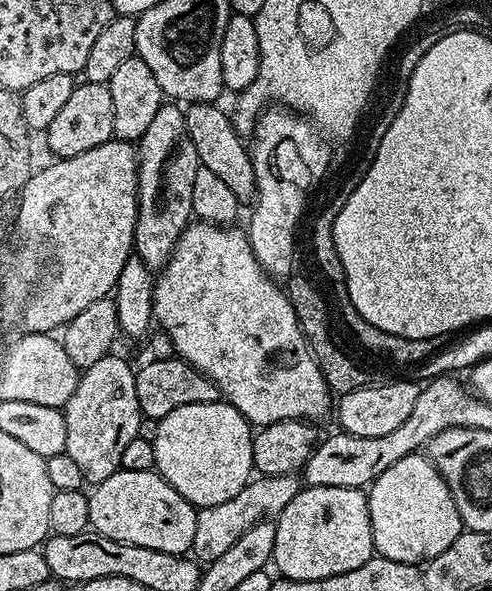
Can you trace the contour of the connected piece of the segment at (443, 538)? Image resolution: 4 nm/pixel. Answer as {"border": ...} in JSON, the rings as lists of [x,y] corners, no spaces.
{"border":[[[415,453],[396,461],[396,465],[384,469],[380,477],[376,477],[368,488],[370,500],[370,520],[374,534],[374,550],[386,559],[400,561],[401,563],[423,564],[427,559],[440,557],[452,541],[461,535],[464,528],[462,518],[456,509],[456,501],[448,489],[442,474],[434,468],[425,454]]]}

